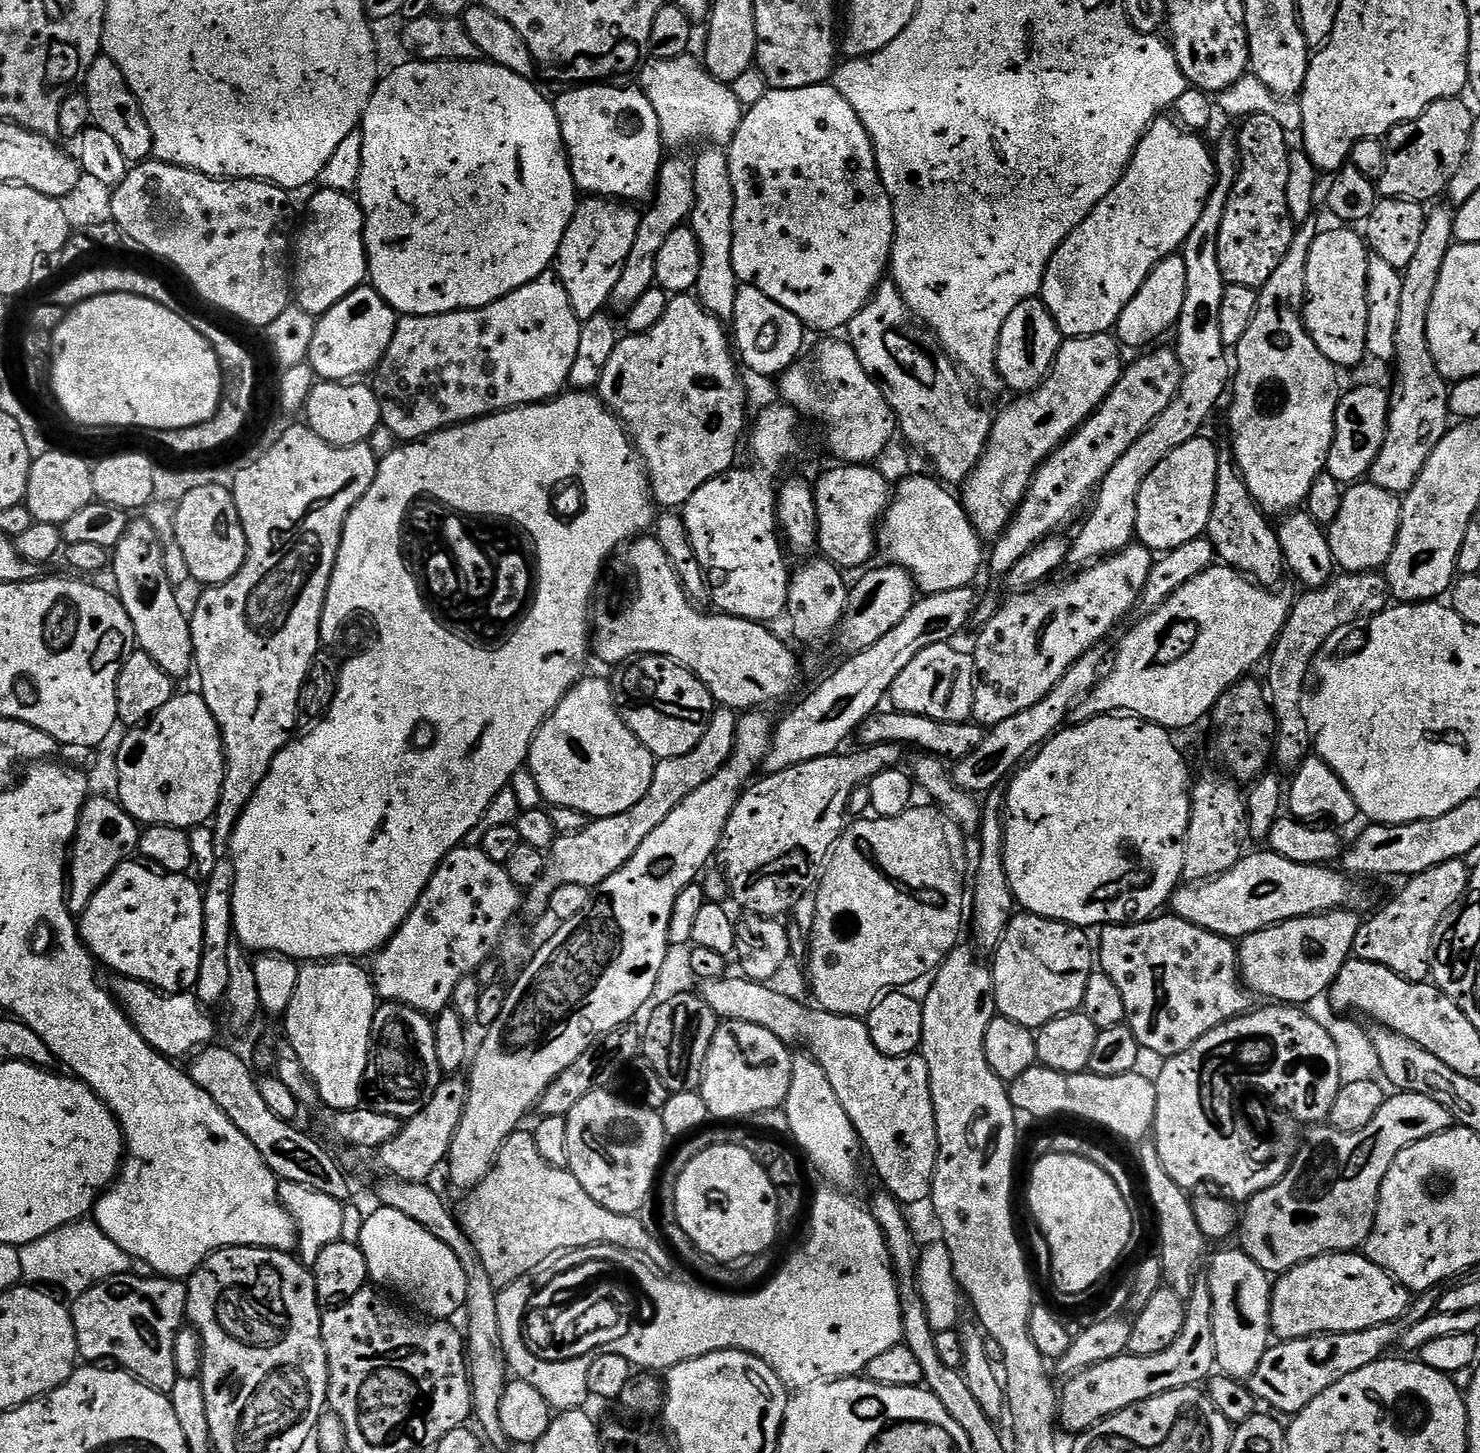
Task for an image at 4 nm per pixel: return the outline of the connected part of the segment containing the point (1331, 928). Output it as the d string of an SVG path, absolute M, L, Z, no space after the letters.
M1352 910L1317 912L1314 916L1299 916L1293 920L1284 920L1280 924L1271 924L1268 928L1243 937L1238 944L1240 978L1249 993L1260 996L1272 996L1278 1004L1308 1006L1311 1000L1323 997L1332 983L1338 978L1342 966L1353 955L1354 938L1358 934L1362 920Z

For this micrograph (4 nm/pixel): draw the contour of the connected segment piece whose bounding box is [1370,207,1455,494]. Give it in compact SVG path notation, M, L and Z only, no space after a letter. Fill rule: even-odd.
M1436 208L1433 212L1431 209L1425 215L1422 239L1414 250L1414 258L1410 266L1402 269L1398 331L1394 333L1396 385L1390 388L1388 433L1370 473L1371 483L1397 494L1412 489L1418 474L1422 474L1422 466L1426 466L1430 454L1434 454L1434 446L1442 442L1450 427L1450 384L1438 370L1428 341L1430 302L1434 302L1434 289L1438 286L1438 274L1442 274L1442 262L1446 262L1446 254L1454 243L1455 215L1453 209L1448 208Z

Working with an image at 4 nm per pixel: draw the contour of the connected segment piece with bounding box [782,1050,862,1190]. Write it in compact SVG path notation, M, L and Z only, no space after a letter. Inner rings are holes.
M800 1050L793 1055L790 1090L782 1105L783 1112L796 1139L795 1147L808 1155L809 1162L828 1179L825 1181L829 1185L848 1190L856 1180L856 1163L860 1156L862 1160L860 1135L854 1130L846 1110L842 1110L842 1102L838 1102L838 1094L834 1094L834 1086L830 1086L826 1070L822 1070L807 1051Z

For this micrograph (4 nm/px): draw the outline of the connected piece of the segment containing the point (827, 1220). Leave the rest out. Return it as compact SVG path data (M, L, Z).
M824 1186L813 1200L811 1197L810 1212L811 1208L809 1240L781 1266L780 1273L776 1277L773 1275L763 1287L756 1290L761 1292L756 1292L753 1296L719 1296L716 1292L707 1292L704 1288L695 1288L694 1285L683 1284L680 1280L667 1280L664 1277L667 1275L658 1274L657 1269L637 1253L623 1252L613 1244L572 1248L569 1252L561 1252L560 1255L552 1257L548 1263L537 1269L537 1281L533 1275L523 1276L499 1289L498 1326L502 1330L502 1346L506 1350L511 1375L522 1382L530 1382L530 1386L534 1386L534 1390L538 1390L538 1394L542 1394L542 1398L546 1398L546 1402L557 1413L573 1411L572 1400L580 1400L583 1396L589 1395L586 1373L590 1371L593 1354L582 1354L573 1360L543 1360L535 1351L531 1352L528 1349L521 1324L524 1314L528 1314L530 1310L528 1299L536 1291L538 1284L550 1282L550 1278L582 1262L606 1260L619 1264L627 1275L629 1272L640 1283L641 1290L652 1299L652 1304L656 1307L656 1317L649 1324L637 1323L618 1342L602 1346L599 1354L622 1354L622 1358L631 1362L633 1369L651 1370L660 1374L681 1360L693 1360L711 1352L749 1352L751 1356L766 1362L766 1366L770 1366L770 1370L778 1374L784 1387L789 1390L809 1388L825 1380L859 1377L877 1354L883 1354L885 1350L890 1350L890 1346L903 1341L900 1286L889 1263L883 1232L872 1217L871 1211L863 1203L855 1204L843 1191L832 1186Z

